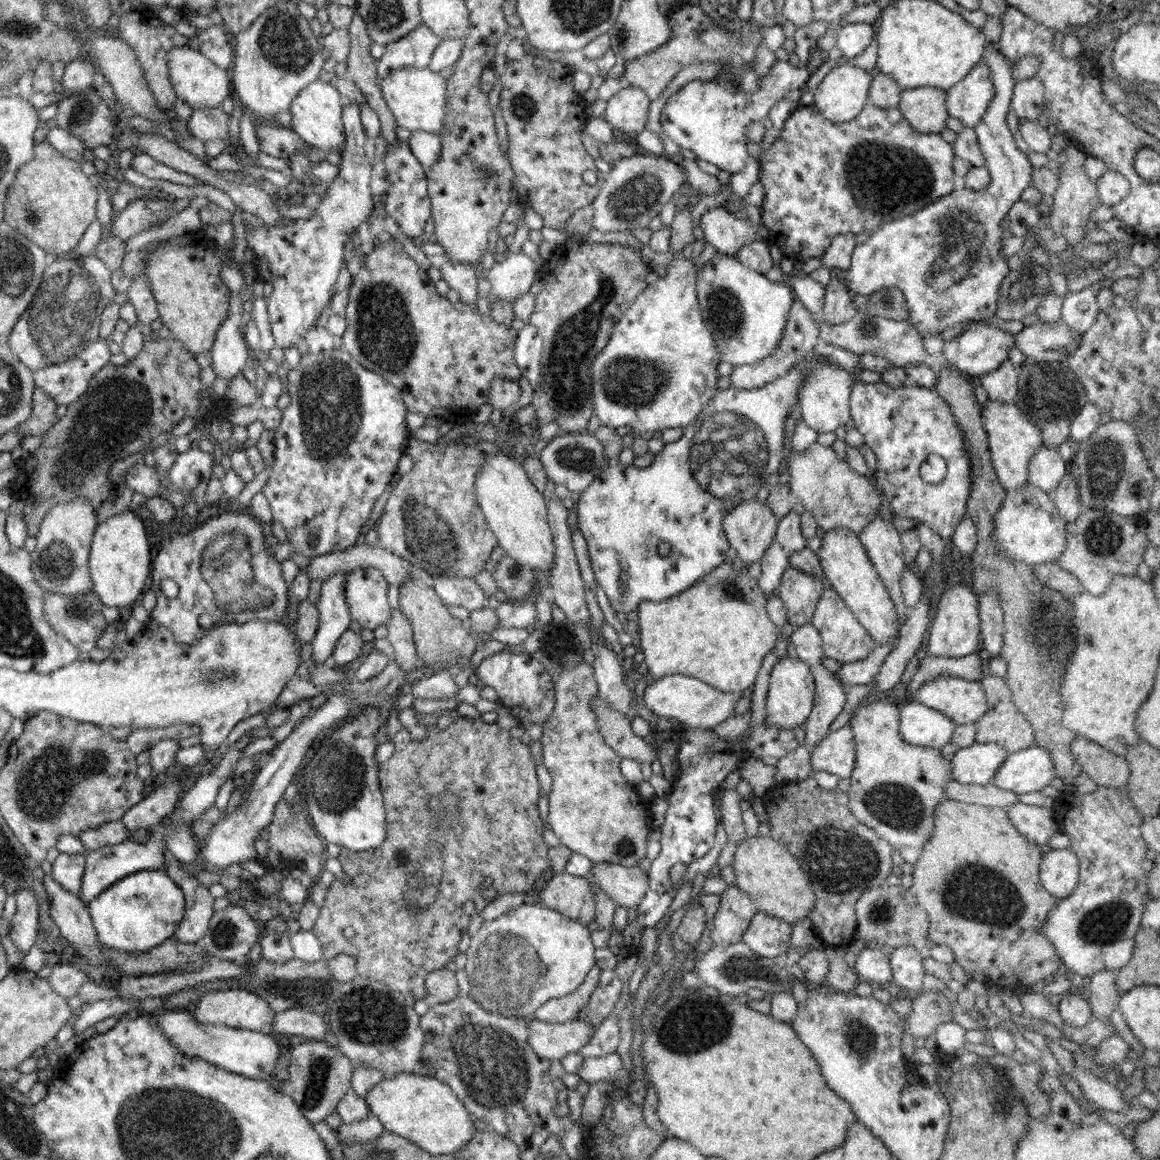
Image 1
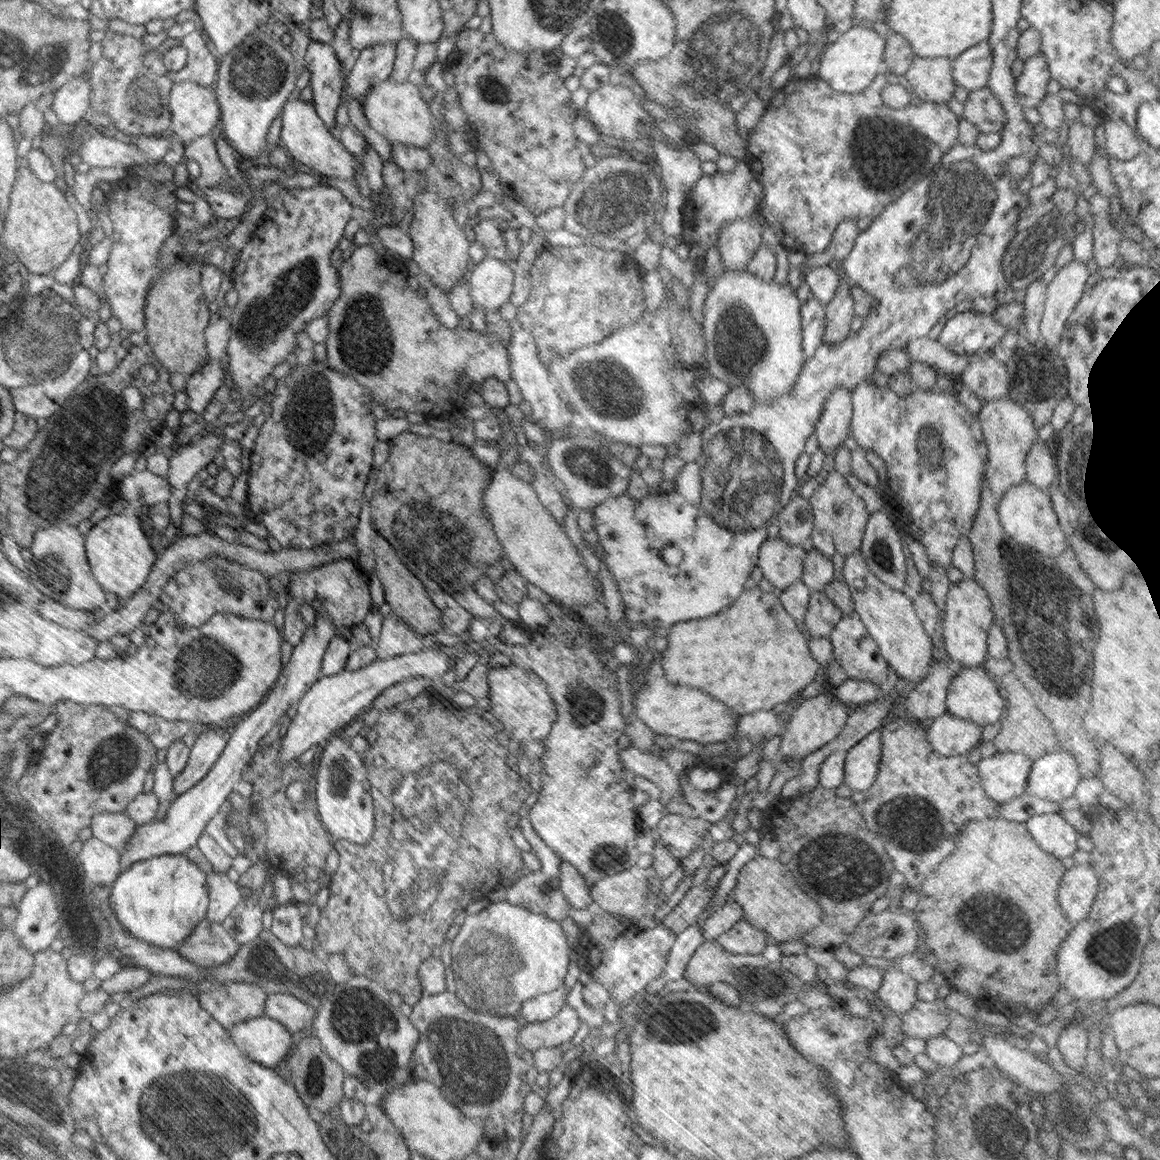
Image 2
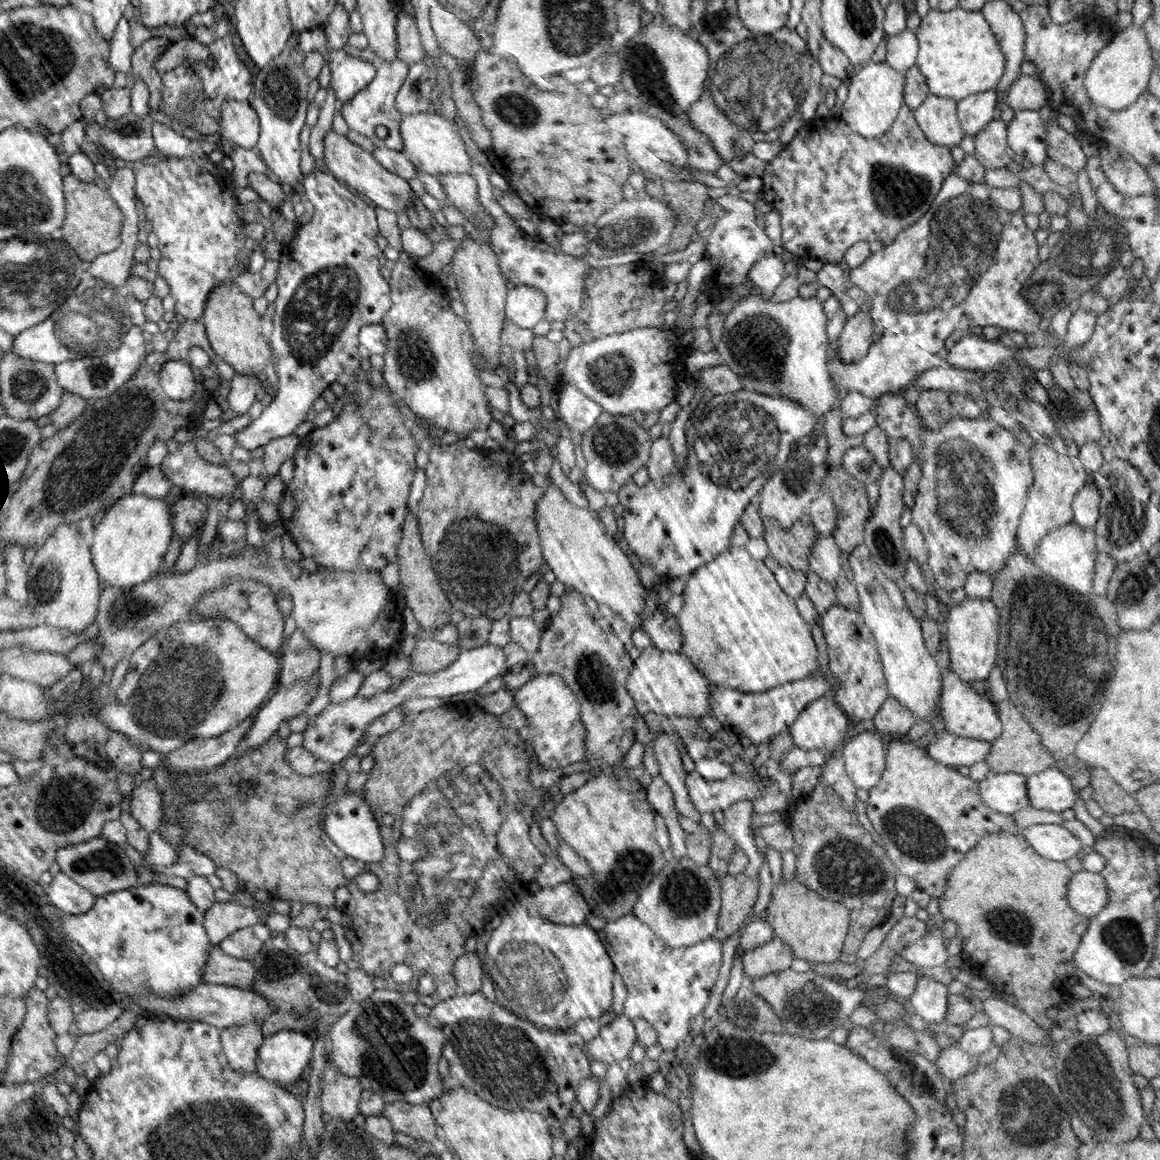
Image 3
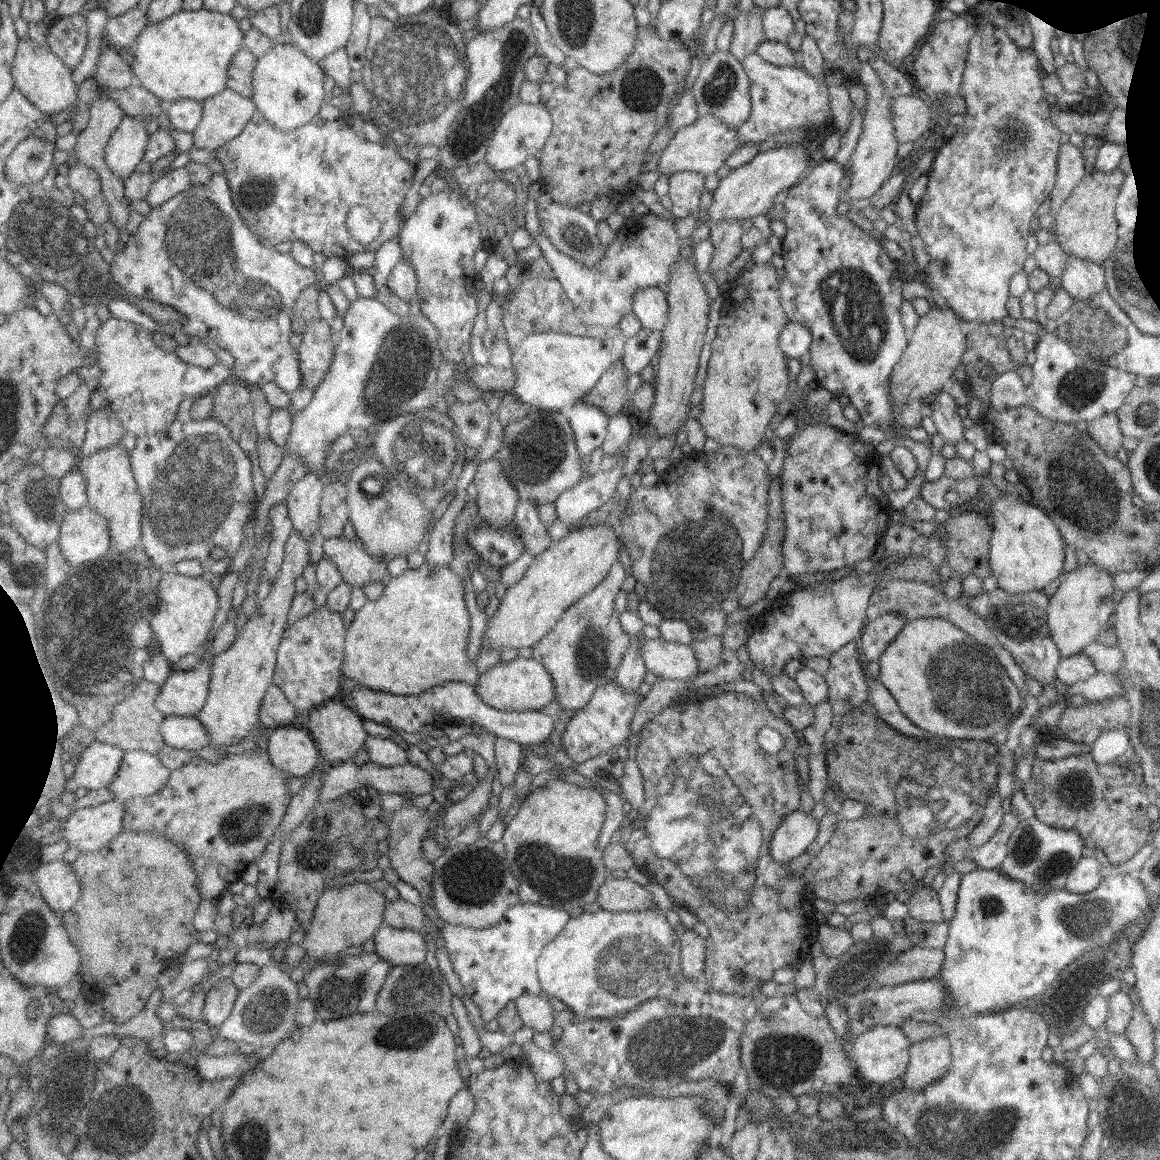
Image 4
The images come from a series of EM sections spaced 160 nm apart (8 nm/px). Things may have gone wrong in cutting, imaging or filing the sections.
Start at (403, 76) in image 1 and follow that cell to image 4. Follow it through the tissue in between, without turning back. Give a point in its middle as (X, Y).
(701, 148)

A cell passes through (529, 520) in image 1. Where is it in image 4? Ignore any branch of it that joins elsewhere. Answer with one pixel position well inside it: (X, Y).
(568, 569)

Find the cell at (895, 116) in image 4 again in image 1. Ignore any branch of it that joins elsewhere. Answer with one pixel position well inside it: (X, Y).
(198, 82)

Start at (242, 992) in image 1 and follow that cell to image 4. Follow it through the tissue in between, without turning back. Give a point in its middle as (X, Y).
(929, 1060)

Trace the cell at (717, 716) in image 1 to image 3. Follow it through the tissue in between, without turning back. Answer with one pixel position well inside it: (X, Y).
(670, 684)

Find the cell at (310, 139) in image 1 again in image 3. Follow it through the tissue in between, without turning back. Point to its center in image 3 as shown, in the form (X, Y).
(358, 168)

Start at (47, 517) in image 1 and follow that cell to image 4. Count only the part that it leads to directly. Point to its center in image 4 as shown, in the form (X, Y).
(1084, 602)

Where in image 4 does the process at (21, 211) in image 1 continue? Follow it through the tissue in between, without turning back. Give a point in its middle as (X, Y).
(1085, 225)

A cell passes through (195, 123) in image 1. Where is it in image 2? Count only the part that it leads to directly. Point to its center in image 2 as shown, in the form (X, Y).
(204, 150)

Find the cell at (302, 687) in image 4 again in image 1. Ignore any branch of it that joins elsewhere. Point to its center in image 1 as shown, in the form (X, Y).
(843, 639)

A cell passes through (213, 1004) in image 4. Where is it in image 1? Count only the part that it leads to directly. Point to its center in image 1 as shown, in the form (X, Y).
(908, 969)

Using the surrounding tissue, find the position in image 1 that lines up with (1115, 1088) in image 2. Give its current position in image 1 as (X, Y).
(1124, 1065)

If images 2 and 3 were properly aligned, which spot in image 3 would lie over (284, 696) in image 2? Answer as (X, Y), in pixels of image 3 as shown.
(275, 718)

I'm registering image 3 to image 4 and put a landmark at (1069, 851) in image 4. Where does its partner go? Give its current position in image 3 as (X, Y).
(79, 866)

